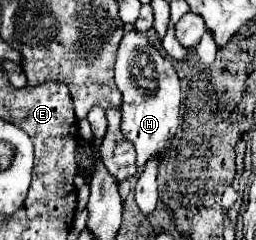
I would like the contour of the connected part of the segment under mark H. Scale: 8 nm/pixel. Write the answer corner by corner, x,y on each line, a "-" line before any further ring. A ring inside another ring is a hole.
131,27
119,45
115,83
123,93
121,131
125,139
135,145
137,165
143,167
149,157
161,155
169,149
173,135
179,129
179,77
173,63
149,43
147,35

